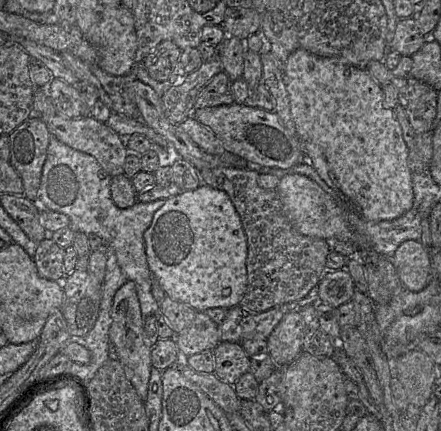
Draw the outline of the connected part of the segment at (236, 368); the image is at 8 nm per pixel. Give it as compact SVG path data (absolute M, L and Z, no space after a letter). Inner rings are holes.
M220 342L213 350L214 374L223 382L234 385L236 381L249 371L250 357L241 343Z

